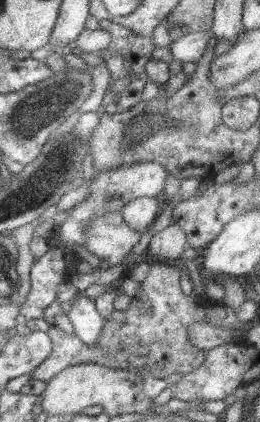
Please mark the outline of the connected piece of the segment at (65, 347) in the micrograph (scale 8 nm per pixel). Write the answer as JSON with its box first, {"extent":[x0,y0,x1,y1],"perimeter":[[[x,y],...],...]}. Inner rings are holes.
{"extent":[31,259,220,383],"perimeter":[[[149,259],[149,262],[150,270],[142,282],[141,291],[133,297],[130,309],[115,310],[107,319],[96,347],[86,345],[76,335],[68,335],[62,328],[52,325],[47,331],[53,341],[52,353],[31,373],[31,377],[48,383],[65,369],[90,362],[132,370],[142,377],[152,374],[166,378],[172,373],[188,374],[200,369],[207,352],[190,343],[188,327],[191,323],[208,323],[211,305],[220,301],[193,293],[184,295],[180,281],[185,270],[181,266],[168,265],[158,259]]]}

